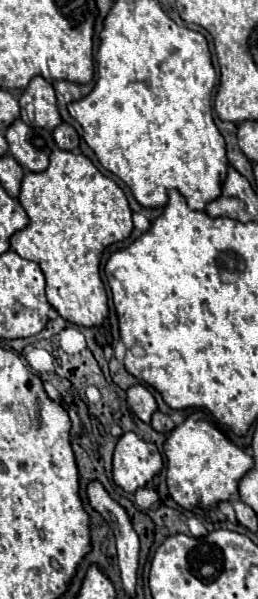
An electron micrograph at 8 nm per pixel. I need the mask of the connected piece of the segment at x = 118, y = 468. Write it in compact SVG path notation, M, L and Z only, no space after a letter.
M124 433L114 451L112 479L126 493L144 487L162 469L162 455L154 443L144 441L136 433Z

